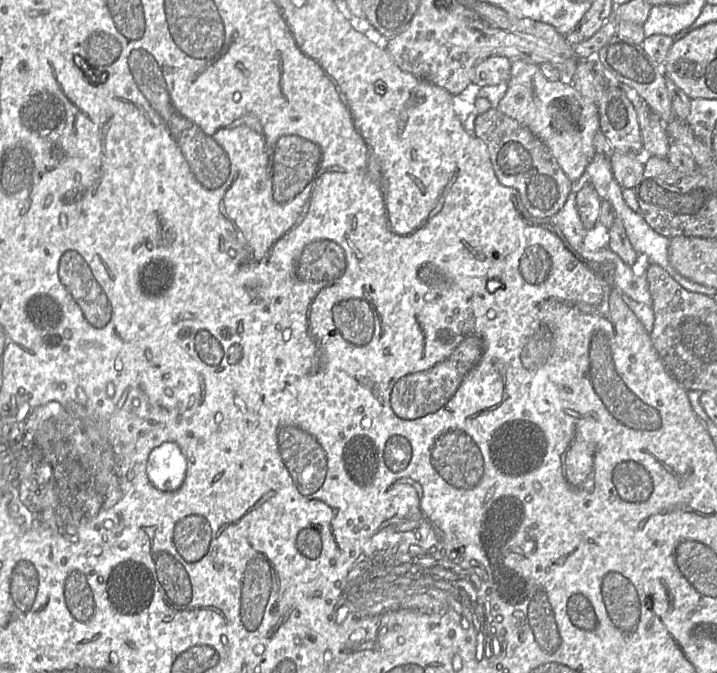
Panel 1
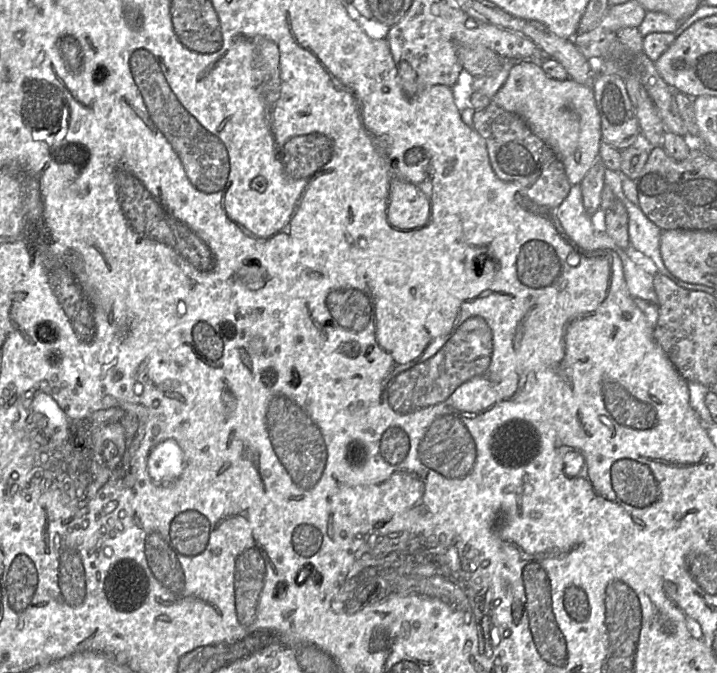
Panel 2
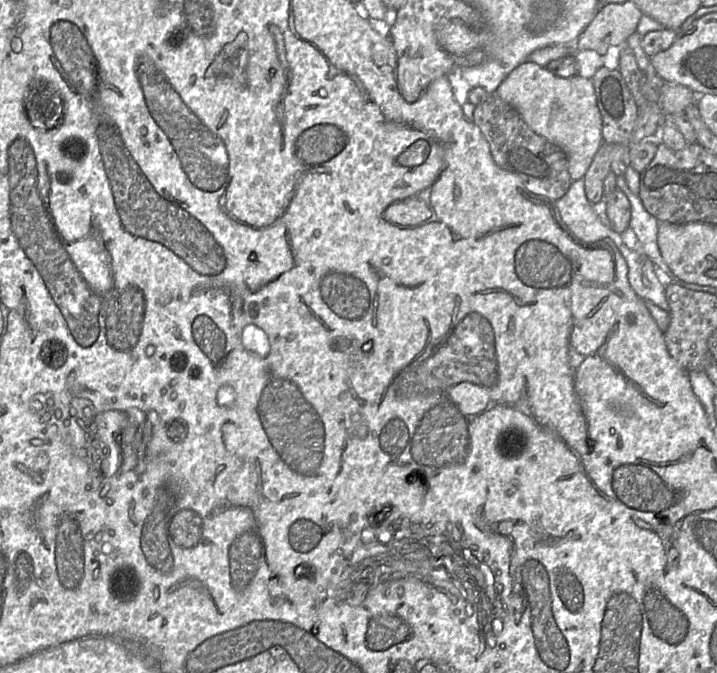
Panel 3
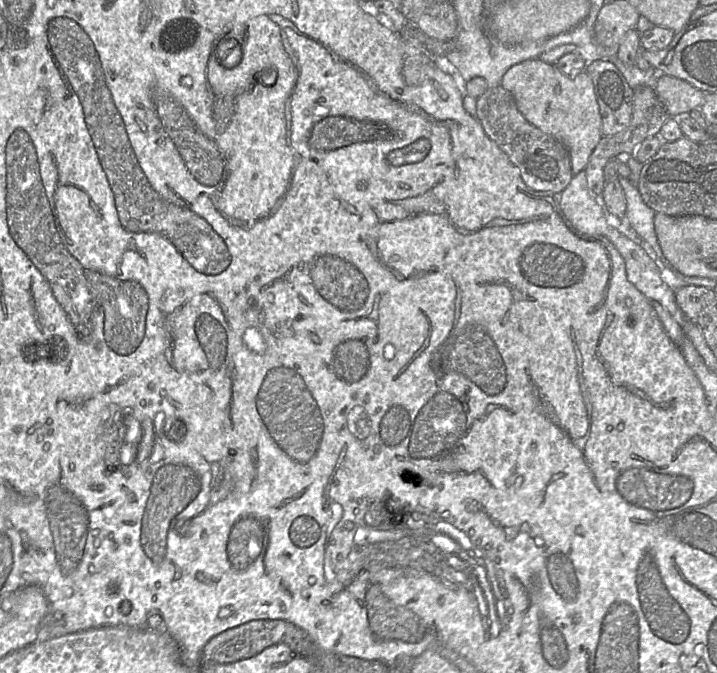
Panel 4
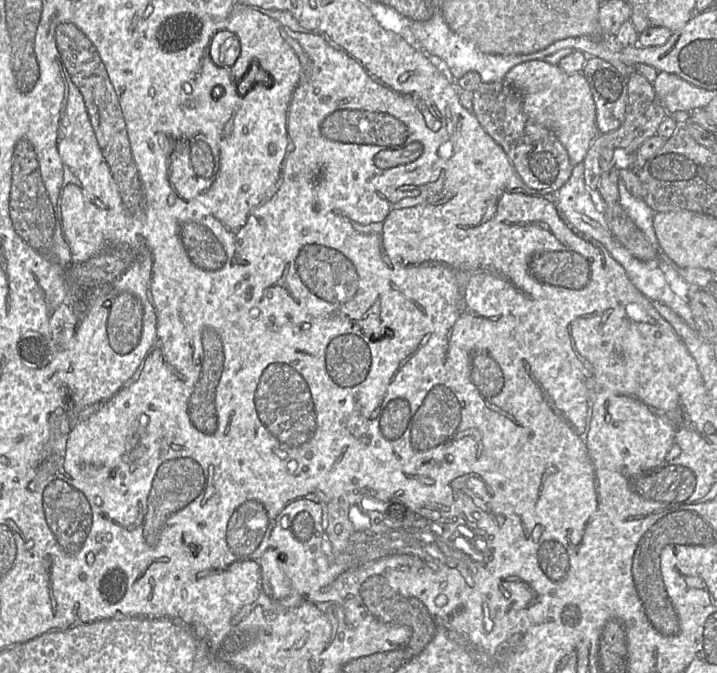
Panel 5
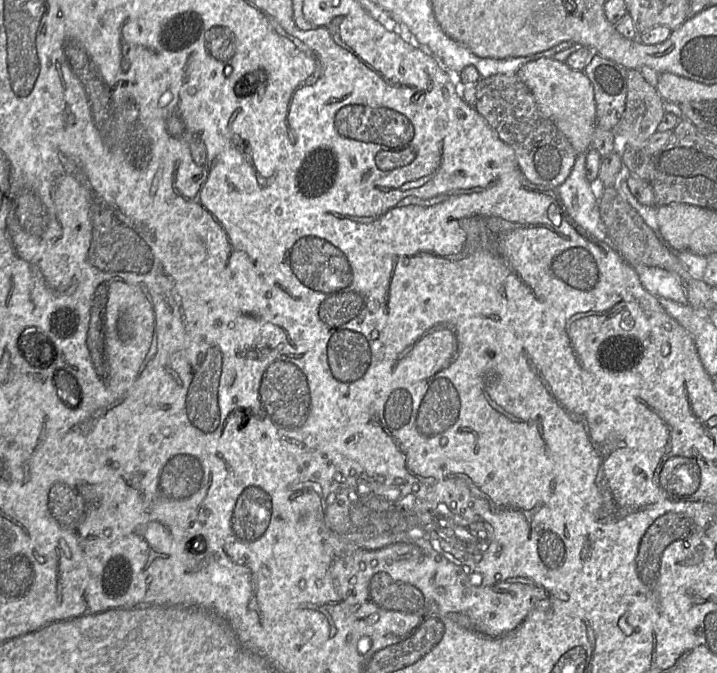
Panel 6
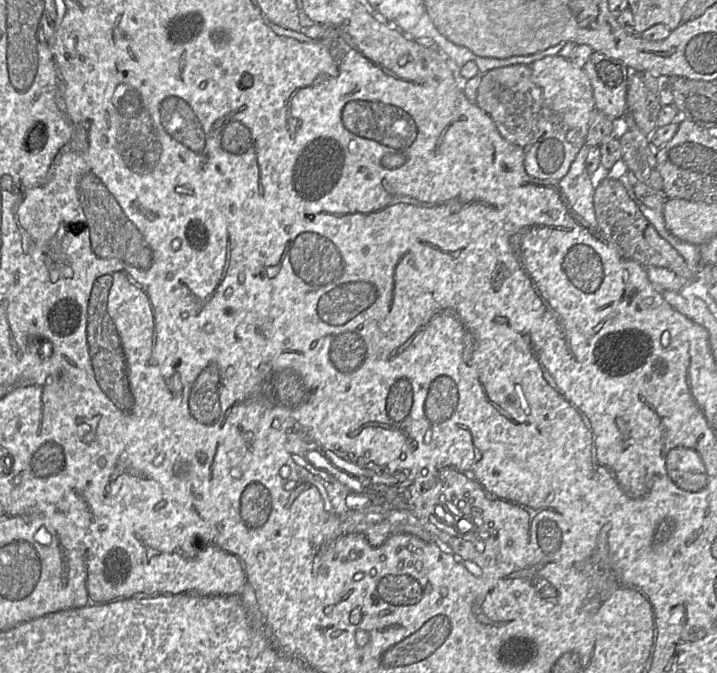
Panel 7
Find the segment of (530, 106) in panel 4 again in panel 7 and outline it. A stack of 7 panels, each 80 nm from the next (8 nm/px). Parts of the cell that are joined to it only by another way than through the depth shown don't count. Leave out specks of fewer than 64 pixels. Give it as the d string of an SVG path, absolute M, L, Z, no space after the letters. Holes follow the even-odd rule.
M559 55L546 56L530 65L532 80L541 89L545 105L558 114L571 129L587 136L590 115L595 108L591 82L582 68Z

